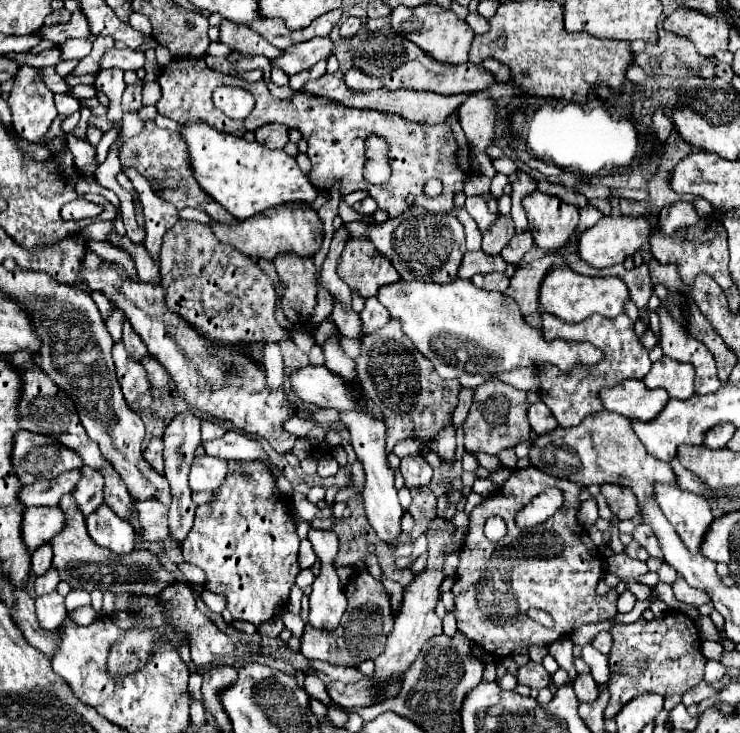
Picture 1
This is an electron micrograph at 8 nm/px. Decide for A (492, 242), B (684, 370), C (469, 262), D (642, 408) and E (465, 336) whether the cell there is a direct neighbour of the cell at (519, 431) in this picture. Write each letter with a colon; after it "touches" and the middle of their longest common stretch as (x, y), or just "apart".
A: apart
B: apart
C: apart
D: apart
E: touches (485, 382)

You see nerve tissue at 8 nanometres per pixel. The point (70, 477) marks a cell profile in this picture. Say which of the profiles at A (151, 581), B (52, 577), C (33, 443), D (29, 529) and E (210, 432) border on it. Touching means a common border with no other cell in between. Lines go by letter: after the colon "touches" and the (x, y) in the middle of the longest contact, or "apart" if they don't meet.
A: touches (62, 496)
B: apart
C: touches (52, 476)
D: touches (41, 505)
E: apart

